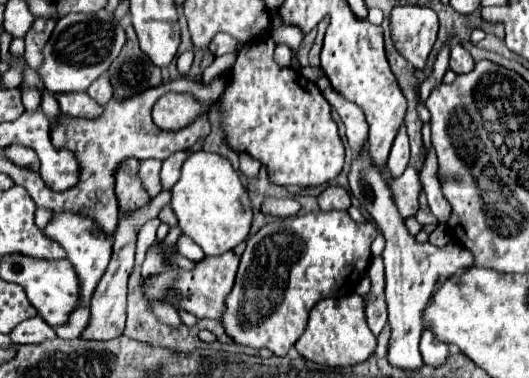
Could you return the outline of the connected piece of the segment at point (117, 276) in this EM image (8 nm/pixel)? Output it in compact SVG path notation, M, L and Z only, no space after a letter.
M164 190L160 192L156 198L152 198L146 206L142 206L140 210L136 212L122 212L120 220L118 220L118 226L116 226L116 232L112 236L112 260L102 276L102 280L98 282L94 294L92 294L92 302L90 302L90 324L88 328L84 330L82 338L92 338L92 340L110 340L110 338L116 338L124 332L124 322L126 322L126 282L128 282L128 276L132 272L132 266L134 266L134 252L136 252L136 238L138 238L138 232L140 232L140 226L144 226L144 222L152 220L158 216L158 212L170 202L170 192Z

